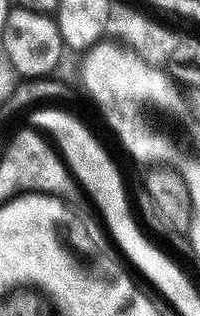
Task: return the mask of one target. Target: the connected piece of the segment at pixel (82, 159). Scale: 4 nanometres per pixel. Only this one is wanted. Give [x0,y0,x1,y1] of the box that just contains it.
[29,107,179,299]

